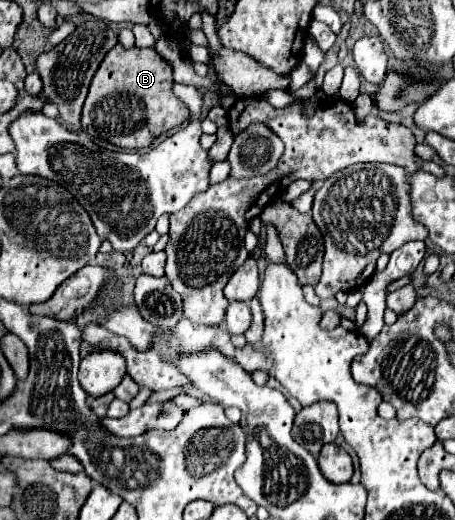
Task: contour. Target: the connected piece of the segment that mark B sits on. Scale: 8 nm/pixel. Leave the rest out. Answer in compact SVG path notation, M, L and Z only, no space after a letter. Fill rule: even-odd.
M119 43L109 51L93 81L89 85L89 95L85 99L81 125L89 137L103 139L123 149L141 149L149 141L167 133L173 127L179 127L189 119L187 105L173 93L173 67L155 51L155 49L123 49ZM131 99L137 105L143 105L143 119L131 129Z

